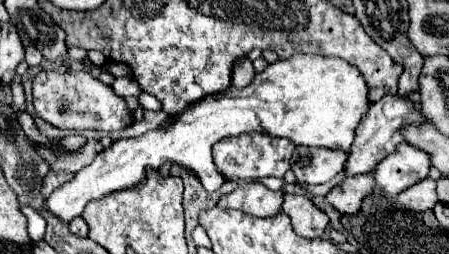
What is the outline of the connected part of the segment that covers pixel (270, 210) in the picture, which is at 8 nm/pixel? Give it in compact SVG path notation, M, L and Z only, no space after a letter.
M247 182L231 194L223 194L217 206L227 210L241 210L257 218L269 218L281 210L281 202L281 192L273 192L257 182Z

